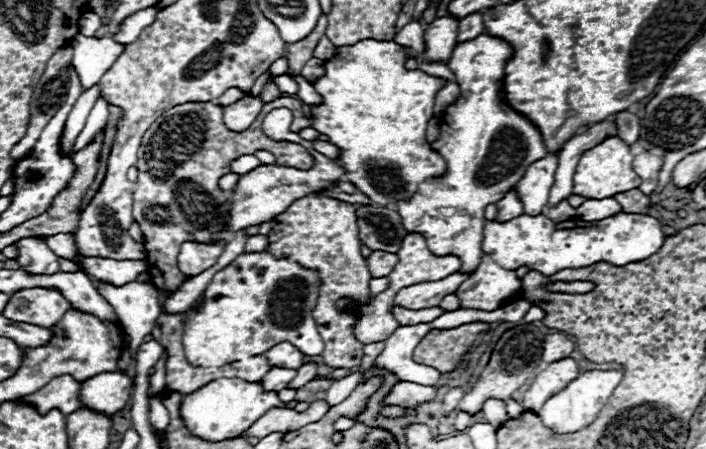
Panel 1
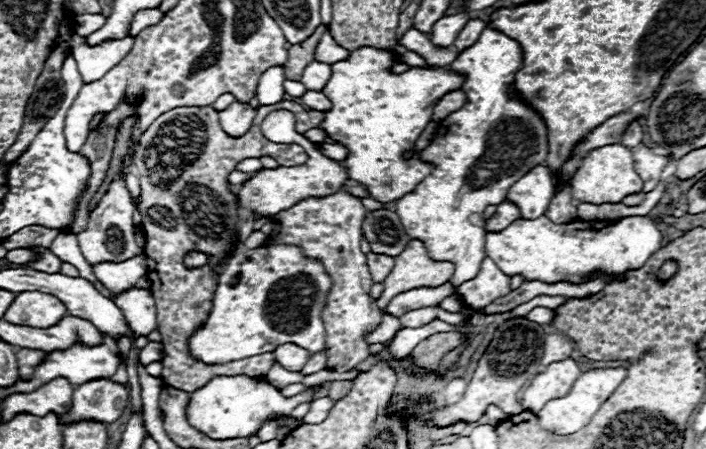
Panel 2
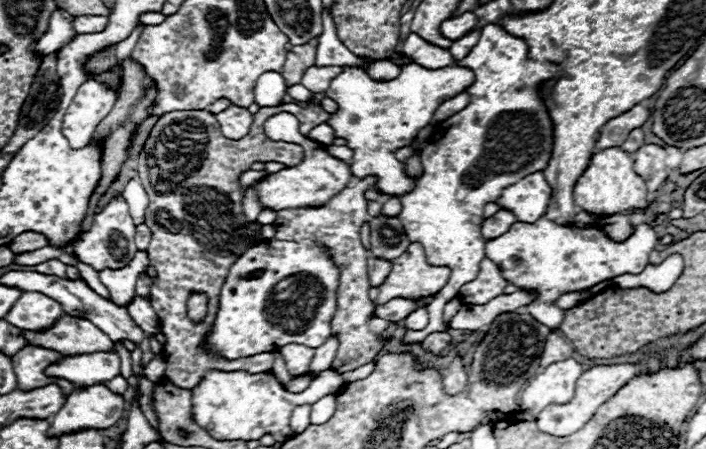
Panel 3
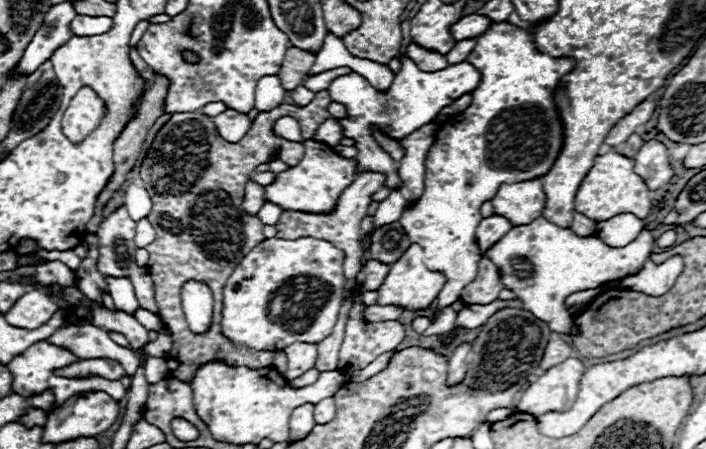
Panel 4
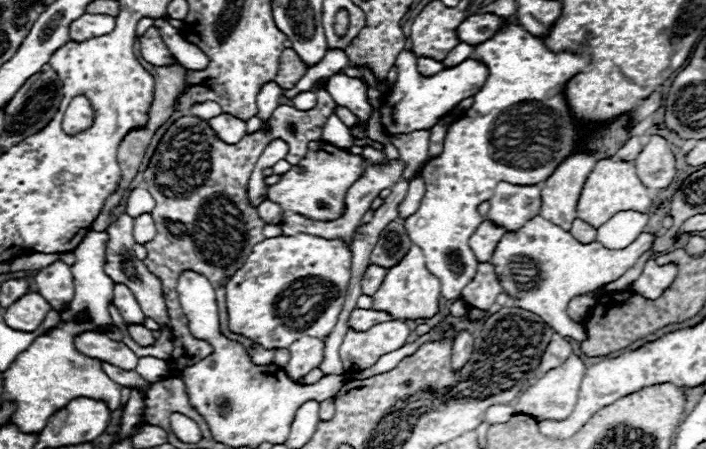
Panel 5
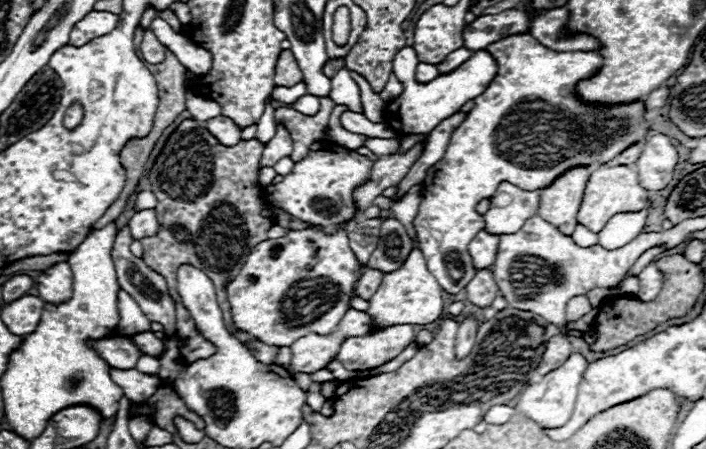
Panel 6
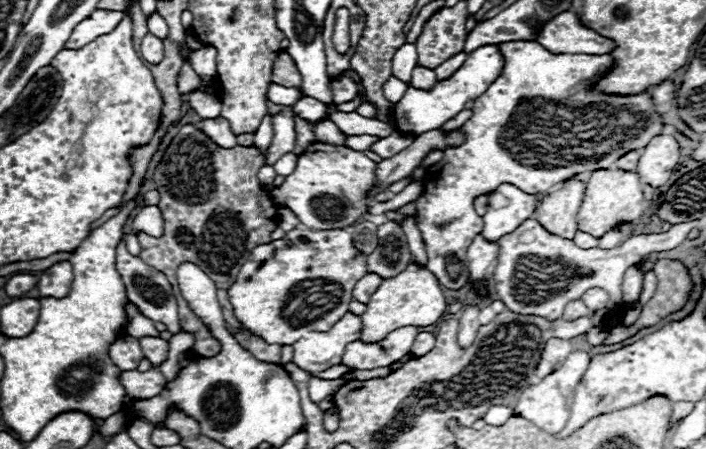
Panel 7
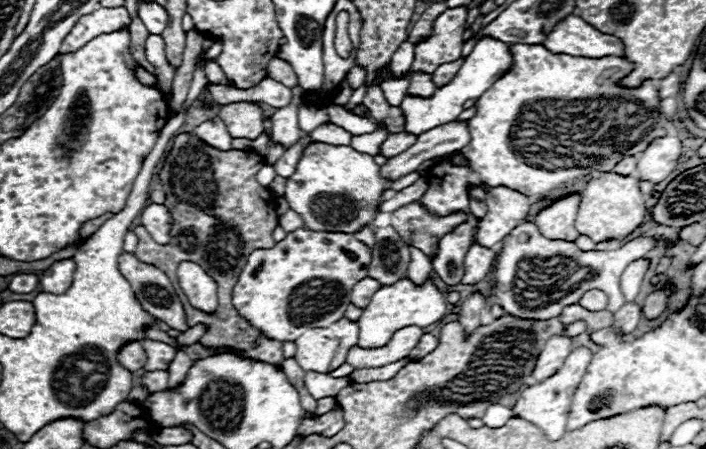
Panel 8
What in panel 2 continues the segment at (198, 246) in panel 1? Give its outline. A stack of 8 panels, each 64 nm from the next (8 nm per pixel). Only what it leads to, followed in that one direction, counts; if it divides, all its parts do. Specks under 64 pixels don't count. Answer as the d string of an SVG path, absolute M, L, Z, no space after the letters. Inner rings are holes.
M190 250L190 252L184 256L184 266L186 266L186 268L200 268L200 266L206 266L208 262L210 262L208 254L198 252L198 250Z

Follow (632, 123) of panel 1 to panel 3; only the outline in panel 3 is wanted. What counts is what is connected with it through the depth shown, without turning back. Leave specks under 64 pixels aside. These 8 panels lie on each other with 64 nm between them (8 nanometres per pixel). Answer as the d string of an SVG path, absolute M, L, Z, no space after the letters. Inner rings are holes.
M634 128L634 130L628 134L628 138L626 138L626 142L622 144L622 148L624 148L626 152L636 152L642 144L644 144L644 132L642 132L642 128Z

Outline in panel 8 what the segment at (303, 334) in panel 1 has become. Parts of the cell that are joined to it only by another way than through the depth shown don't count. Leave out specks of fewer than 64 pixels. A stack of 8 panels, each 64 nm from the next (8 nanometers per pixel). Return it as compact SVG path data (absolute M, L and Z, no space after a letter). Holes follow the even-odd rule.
M294 230L286 234L284 240L276 242L274 248L254 250L242 268L236 286L232 288L232 304L238 314L248 320L252 328L258 328L270 340L296 342L308 328L326 328L340 320L350 304L350 292L362 276L368 276L372 250L366 248L354 234L346 232L314 232L314 230Z

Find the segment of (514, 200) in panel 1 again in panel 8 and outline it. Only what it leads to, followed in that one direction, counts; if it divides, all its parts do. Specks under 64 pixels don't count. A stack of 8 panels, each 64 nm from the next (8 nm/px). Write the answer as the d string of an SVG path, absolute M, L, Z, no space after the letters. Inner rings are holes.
M474 242L466 254L464 260L464 278L462 284L476 284L480 282L490 268L496 264L496 252L492 248L484 248L478 242Z

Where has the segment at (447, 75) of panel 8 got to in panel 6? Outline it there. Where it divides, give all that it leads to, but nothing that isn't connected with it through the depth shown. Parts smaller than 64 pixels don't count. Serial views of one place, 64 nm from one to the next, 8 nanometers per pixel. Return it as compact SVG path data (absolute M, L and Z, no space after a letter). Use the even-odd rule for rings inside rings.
M458 48L458 50L454 50L454 52L450 52L448 56L446 56L446 60L442 62L442 64L438 64L438 70L440 70L440 74L442 72L452 72L454 68L458 68L458 64L462 64L466 58L470 58L472 56L472 50L468 50L468 48Z

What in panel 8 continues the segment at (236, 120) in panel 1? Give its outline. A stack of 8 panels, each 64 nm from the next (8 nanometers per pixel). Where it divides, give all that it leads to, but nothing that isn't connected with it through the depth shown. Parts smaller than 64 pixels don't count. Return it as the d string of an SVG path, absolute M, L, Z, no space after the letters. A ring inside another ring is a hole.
M218 116L212 118L212 120L206 120L202 122L200 126L194 128L194 134L202 140L206 140L210 146L218 148L218 150L230 150L232 148L232 140L228 130L226 130L226 124L224 120L220 120Z

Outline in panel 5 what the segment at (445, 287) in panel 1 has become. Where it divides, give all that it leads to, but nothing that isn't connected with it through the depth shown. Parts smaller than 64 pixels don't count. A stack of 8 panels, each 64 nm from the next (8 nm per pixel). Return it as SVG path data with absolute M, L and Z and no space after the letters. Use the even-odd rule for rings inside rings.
M356 308L350 316L350 326L352 328L358 328L358 330L364 330L364 328L370 328L374 324L380 324L380 322L388 322L392 316L388 312L382 312L382 310L364 310L364 308Z

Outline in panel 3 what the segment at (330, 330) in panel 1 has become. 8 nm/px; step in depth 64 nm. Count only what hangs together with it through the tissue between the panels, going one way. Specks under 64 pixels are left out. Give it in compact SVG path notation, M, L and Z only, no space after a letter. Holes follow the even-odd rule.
M374 178L356 180L354 186L344 188L330 202L326 202L322 206L280 210L276 216L276 222L274 222L274 228L276 228L274 238L276 240L290 240L290 242L312 240L316 244L324 244L326 252L332 256L334 264L340 268L340 286L336 292L336 312L330 320L332 336L338 338L338 350L336 350L334 362L332 362L332 370L336 370L338 374L372 362L384 344L380 340L380 332L388 326L387 320L374 316L376 302L372 302L368 298L370 280L368 280L366 260L368 260L370 252L364 250L364 246L360 242L360 228L368 220L364 190L370 188L372 184L374 184Z

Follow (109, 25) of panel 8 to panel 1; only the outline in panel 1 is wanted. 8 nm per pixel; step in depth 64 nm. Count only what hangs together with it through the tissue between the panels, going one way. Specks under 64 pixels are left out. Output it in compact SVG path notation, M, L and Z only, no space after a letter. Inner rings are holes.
M84 12L82 14L82 20L78 22L78 28L80 28L80 34L84 36L94 36L94 32L102 26L102 20L100 16L96 16L94 12Z

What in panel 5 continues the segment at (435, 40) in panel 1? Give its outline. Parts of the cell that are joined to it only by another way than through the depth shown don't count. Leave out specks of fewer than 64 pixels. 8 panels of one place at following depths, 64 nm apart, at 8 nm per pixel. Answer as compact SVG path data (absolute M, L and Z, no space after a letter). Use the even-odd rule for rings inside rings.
M476 14L476 16L468 16L456 30L456 36L460 42L468 42L468 44L478 44L482 40L488 40L490 36L494 36L494 32L504 24L506 20L494 16L494 14Z

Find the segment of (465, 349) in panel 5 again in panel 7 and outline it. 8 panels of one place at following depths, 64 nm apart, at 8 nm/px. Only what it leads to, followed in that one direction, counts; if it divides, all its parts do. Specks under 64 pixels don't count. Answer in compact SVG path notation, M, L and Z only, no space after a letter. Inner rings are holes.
M468 306L462 316L460 316L460 328L458 328L458 346L460 348L468 348L474 342L474 336L480 328L478 322L478 314L480 310L476 306Z

